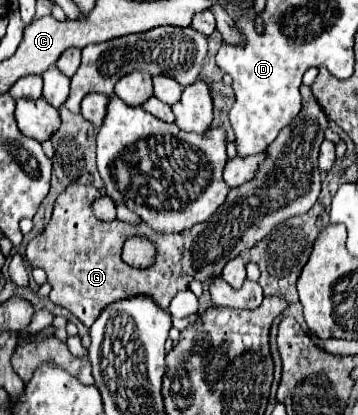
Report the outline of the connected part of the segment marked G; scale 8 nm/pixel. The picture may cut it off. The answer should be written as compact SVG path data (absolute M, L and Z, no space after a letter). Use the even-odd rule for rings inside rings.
M301 86L301 96L303 110L269 144L265 150L267 156L257 168L255 178L229 190L225 202L215 210L213 218L193 226L191 230L179 234L161 234L149 228L145 222L137 226L121 220L101 222L91 210L101 192L93 186L67 186L55 200L51 220L27 244L25 250L29 266L43 268L47 272L53 288L49 300L67 308L87 328L91 328L91 324L109 304L141 294L153 298L159 308L167 310L171 298L185 290L191 280L207 282L221 276L221 270L229 260L253 248L273 230L273 226L291 216L309 212L321 190L317 154L325 138L323 130L327 128L327 118L307 86ZM135 234L147 236L157 244L157 260L147 270L137 270L121 260L123 242Z

